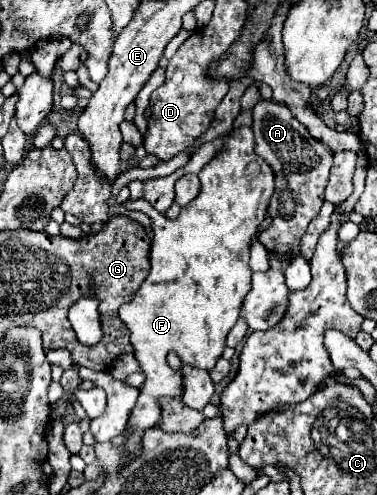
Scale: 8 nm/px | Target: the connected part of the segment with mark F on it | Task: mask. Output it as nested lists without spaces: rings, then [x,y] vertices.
[[[234,129],[214,159],[202,167],[198,179],[198,197],[182,207],[174,221],[160,215],[152,205],[146,205],[144,199],[124,203],[124,207],[142,211],[152,219],[150,275],[134,299],[120,307],[120,319],[132,333],[134,357],[146,375],[128,425],[132,433],[126,449],[132,457],[140,453],[144,429],[158,425],[158,397],[182,395],[182,377],[166,363],[166,355],[176,351],[184,363],[206,371],[212,369],[224,351],[228,331],[240,317],[242,301],[252,289],[252,269],[248,265],[250,243],[258,235],[274,193],[274,173],[256,155],[252,129]]]

